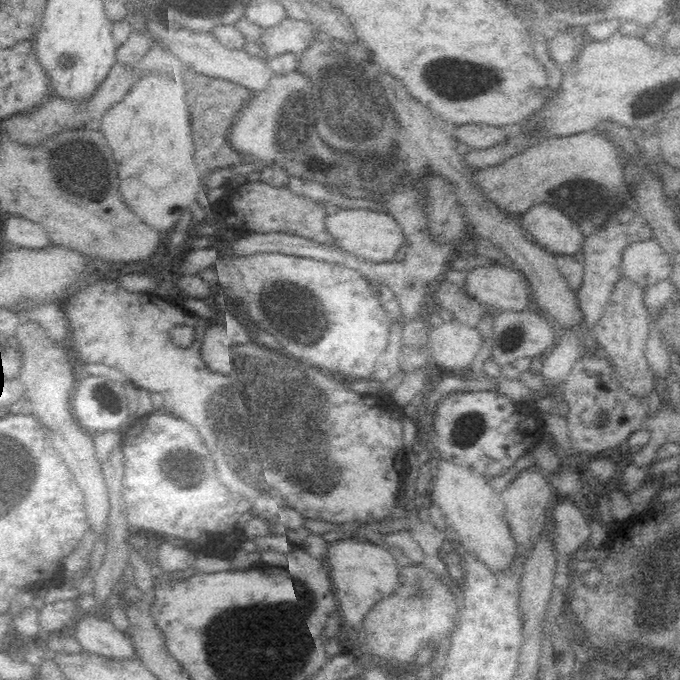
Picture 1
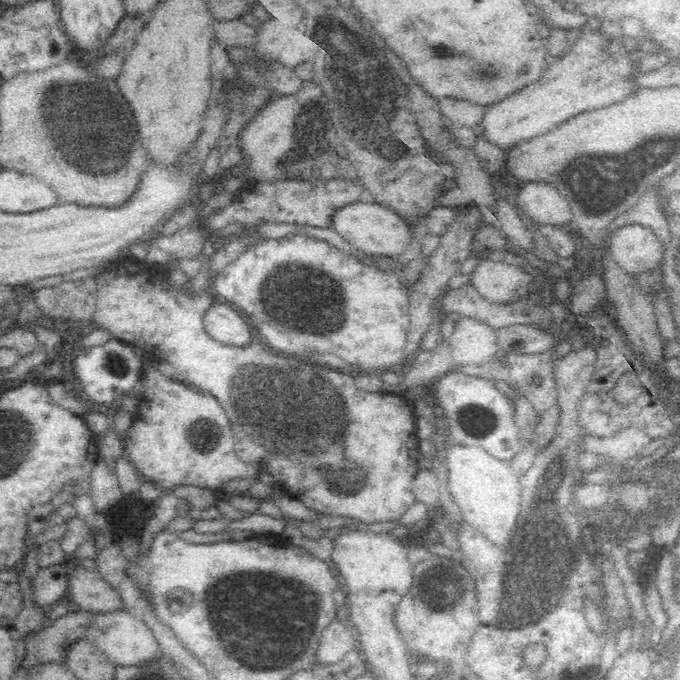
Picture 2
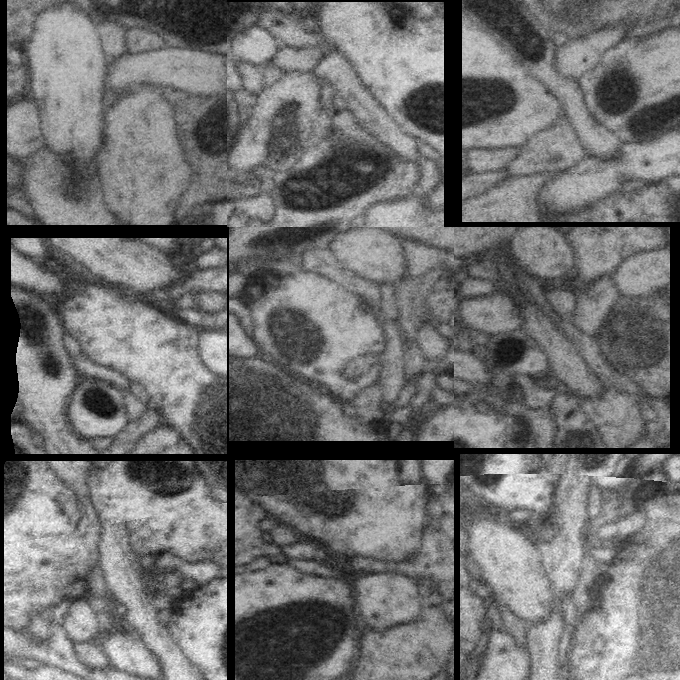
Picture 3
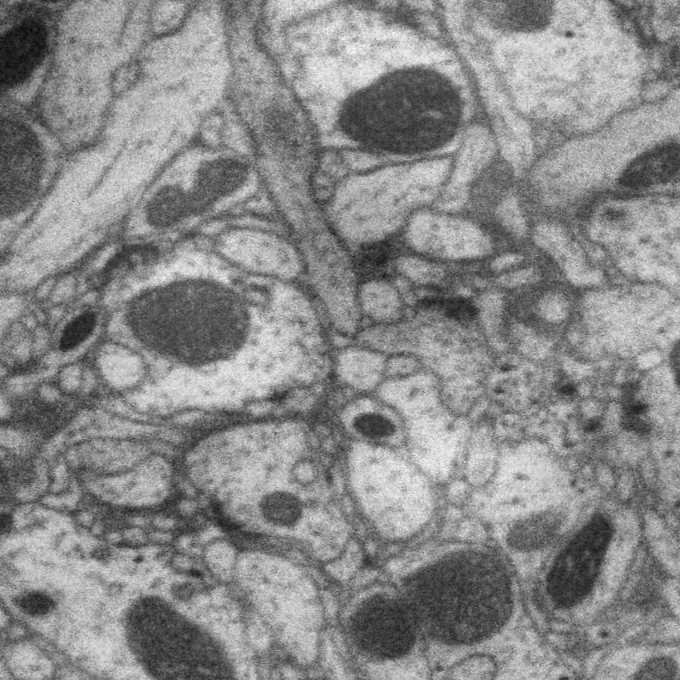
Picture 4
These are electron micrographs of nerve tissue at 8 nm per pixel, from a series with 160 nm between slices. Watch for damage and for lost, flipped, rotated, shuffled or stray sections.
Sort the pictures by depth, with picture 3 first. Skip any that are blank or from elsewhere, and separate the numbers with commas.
3, 1, 2, 4

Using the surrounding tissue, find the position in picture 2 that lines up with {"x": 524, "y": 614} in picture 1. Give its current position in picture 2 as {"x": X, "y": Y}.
{"x": 541, "y": 612}

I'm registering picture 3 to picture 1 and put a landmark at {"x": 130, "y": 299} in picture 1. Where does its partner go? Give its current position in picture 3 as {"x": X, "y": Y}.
{"x": 122, "y": 308}

